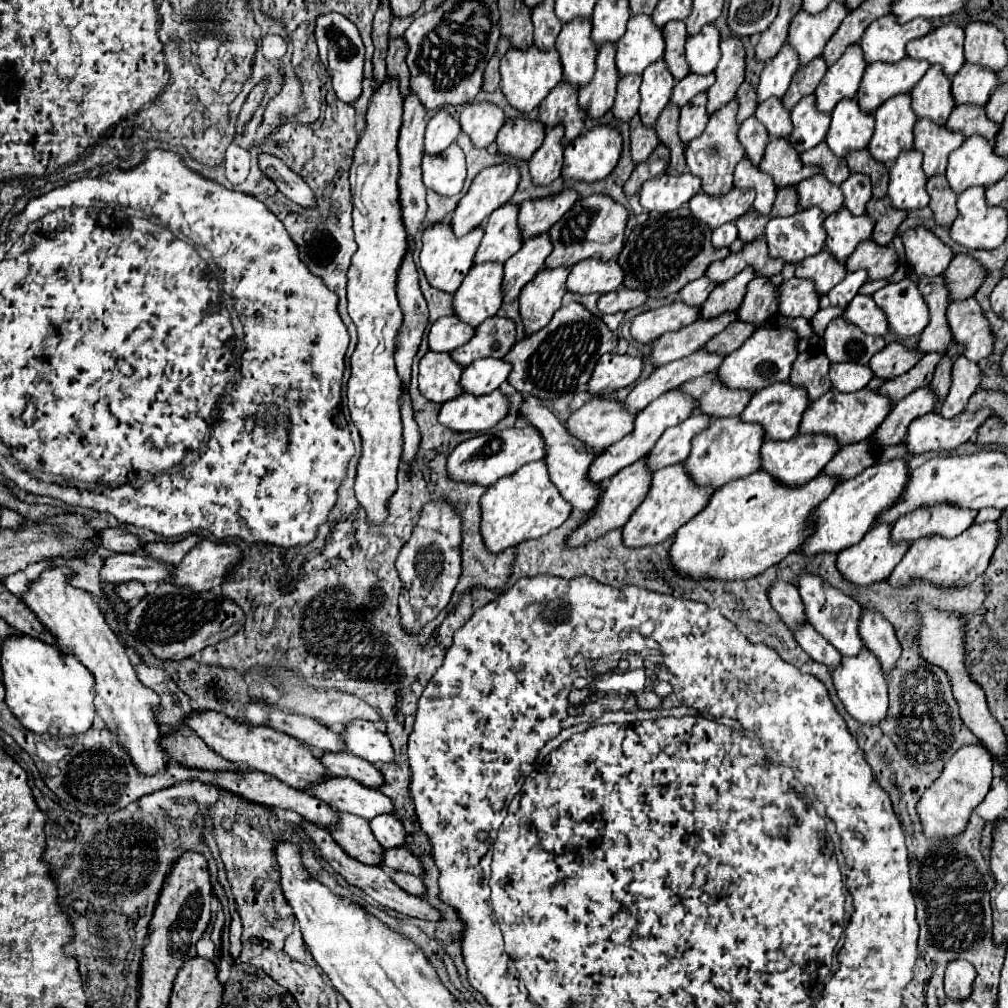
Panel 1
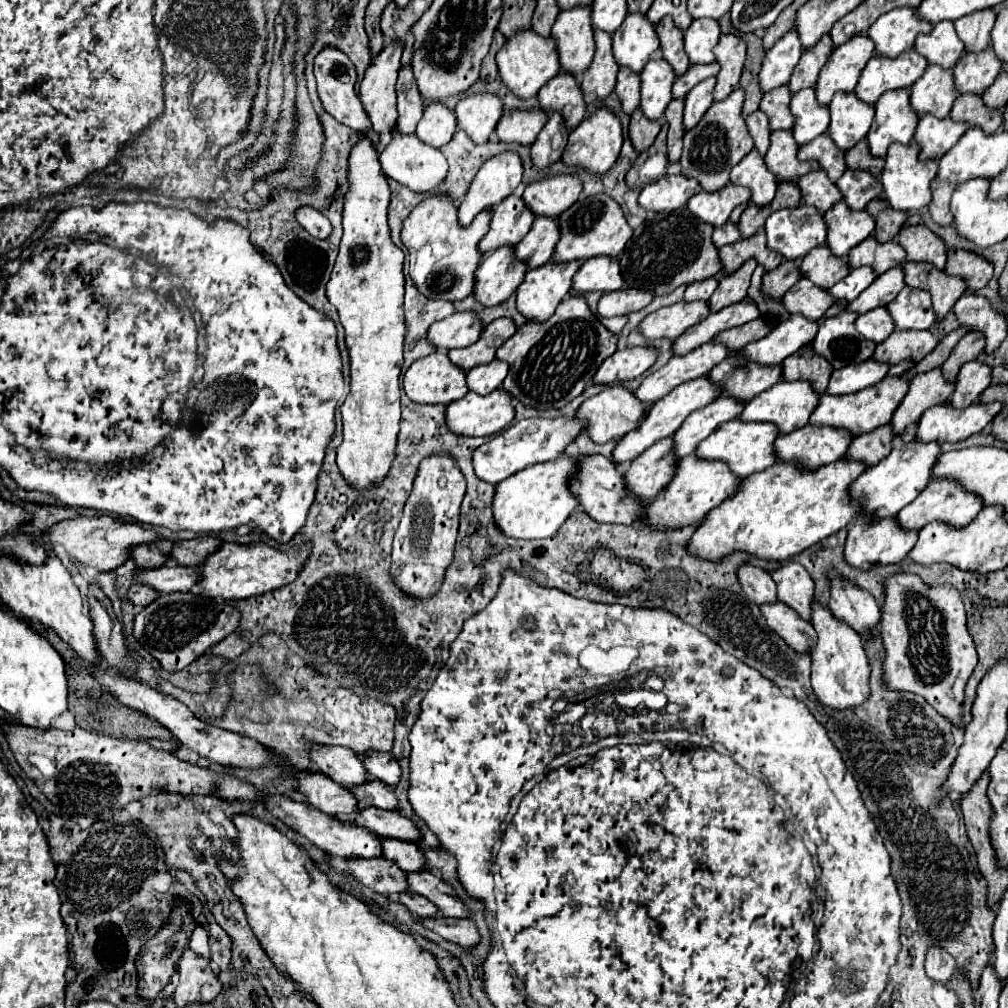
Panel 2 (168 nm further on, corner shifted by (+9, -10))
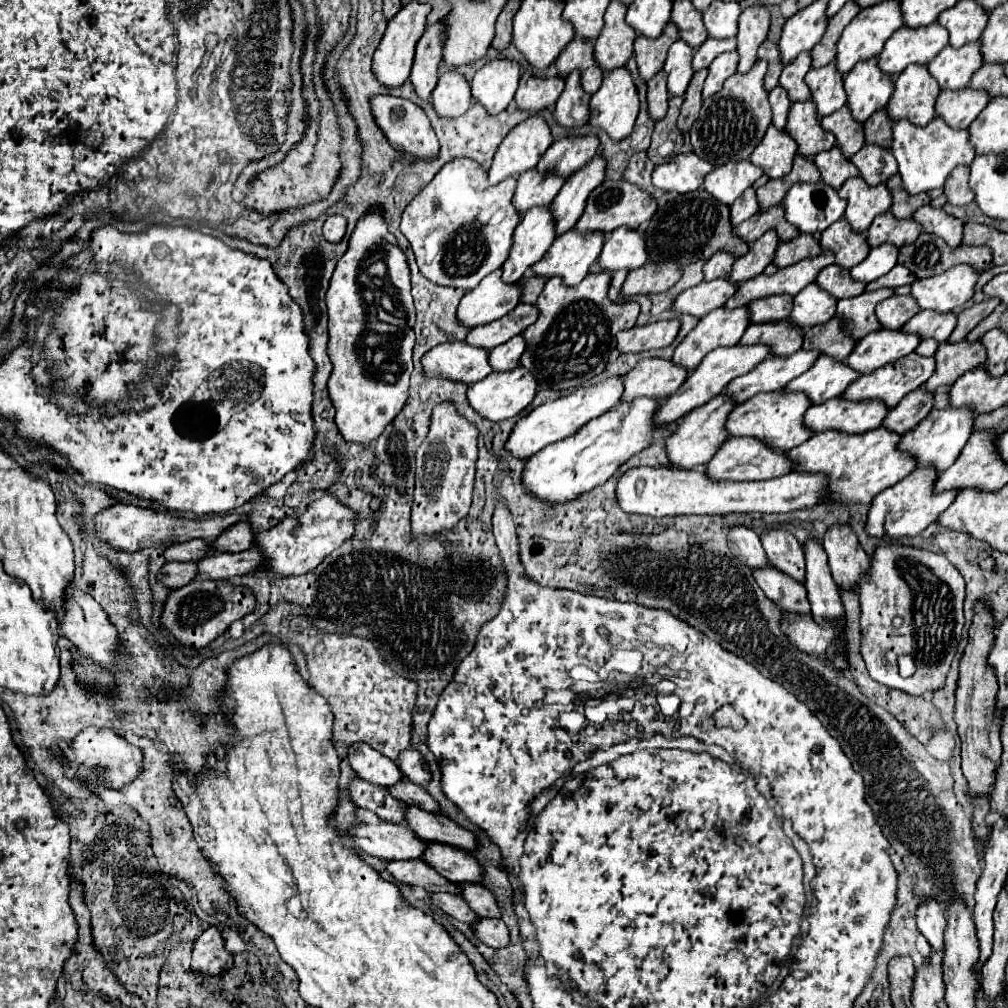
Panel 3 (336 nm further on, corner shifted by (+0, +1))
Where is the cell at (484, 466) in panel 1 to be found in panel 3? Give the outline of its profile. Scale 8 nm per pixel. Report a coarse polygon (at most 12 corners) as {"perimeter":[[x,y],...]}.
{"perimeter":[[621,378],[581,386],[517,420],[515,458],[573,436],[621,398]]}

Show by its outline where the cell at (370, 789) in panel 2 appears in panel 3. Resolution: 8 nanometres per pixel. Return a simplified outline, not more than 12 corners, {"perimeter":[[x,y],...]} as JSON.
{"perimeter":[[401,778],[387,790],[409,806],[439,812],[425,788]]}

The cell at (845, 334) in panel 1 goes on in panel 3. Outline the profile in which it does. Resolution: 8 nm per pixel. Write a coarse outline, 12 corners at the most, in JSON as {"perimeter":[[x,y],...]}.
{"perimeter":[[893,290],[839,300],[835,316],[855,342],[881,330],[875,306]]}

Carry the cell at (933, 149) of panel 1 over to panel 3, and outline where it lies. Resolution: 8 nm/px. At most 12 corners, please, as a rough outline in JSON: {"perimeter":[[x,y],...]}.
{"perimeter":[[943,90],[935,114],[951,128],[969,124],[987,106],[989,94]]}

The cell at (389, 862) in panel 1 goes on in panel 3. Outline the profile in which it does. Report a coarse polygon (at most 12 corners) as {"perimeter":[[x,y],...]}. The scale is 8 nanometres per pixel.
{"perimeter":[[457,884],[479,918],[499,918],[495,896],[483,884]]}

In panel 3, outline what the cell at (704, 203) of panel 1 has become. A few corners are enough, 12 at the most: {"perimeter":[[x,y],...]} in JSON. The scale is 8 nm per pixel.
{"perimeter":[[749,164],[717,166],[703,188],[731,206],[763,174]]}

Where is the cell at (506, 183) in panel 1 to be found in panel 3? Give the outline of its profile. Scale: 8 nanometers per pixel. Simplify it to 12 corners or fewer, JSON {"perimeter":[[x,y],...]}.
{"perimeter":[[533,116],[505,136],[487,186],[535,168],[553,138]]}

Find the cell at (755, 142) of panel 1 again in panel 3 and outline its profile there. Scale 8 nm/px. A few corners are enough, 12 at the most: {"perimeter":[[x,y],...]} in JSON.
{"perimeter":[[781,86],[769,92],[773,126],[783,130],[791,102]]}

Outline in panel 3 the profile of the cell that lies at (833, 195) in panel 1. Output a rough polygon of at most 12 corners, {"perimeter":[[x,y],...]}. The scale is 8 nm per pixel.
{"perimeter":[[833,146],[817,154],[821,182],[839,190],[859,176],[857,168]]}

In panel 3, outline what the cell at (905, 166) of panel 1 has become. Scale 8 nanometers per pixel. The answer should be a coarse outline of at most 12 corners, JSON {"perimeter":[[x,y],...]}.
{"perimeter":[[941,118],[893,124],[907,194],[941,188],[973,162],[967,130]]}

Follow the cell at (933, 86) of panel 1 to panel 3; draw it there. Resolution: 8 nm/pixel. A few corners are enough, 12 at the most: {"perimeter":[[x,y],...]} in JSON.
{"perimeter":[[977,42],[945,46],[927,64],[941,90],[961,90],[981,68]]}

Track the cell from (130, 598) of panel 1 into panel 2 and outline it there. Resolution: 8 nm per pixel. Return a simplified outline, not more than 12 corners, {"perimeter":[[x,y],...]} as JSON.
{"perimeter":[[132,585],[128,599],[140,609],[160,593],[144,585]]}

